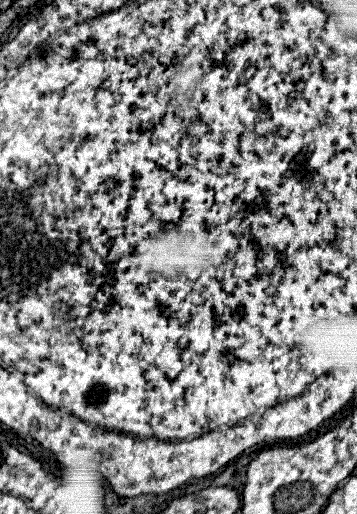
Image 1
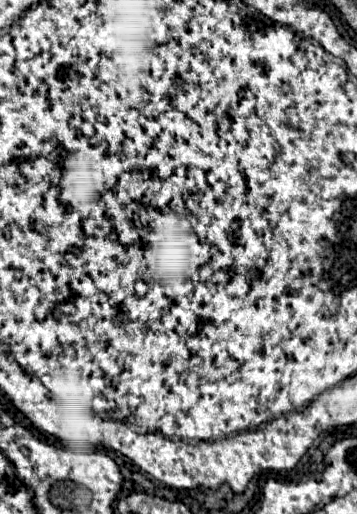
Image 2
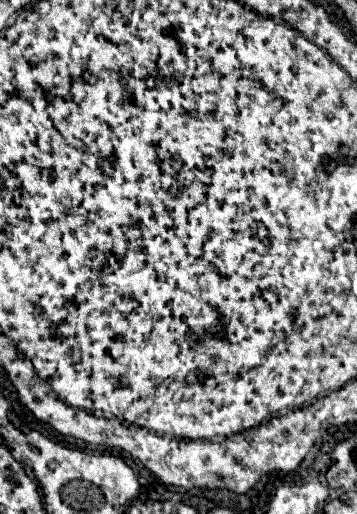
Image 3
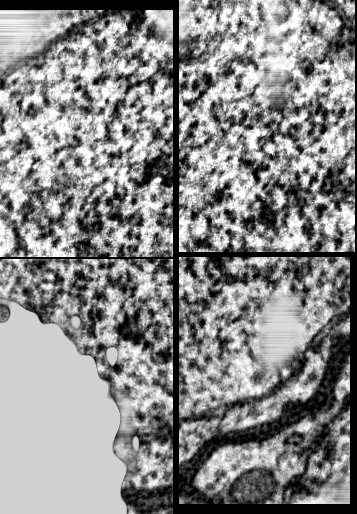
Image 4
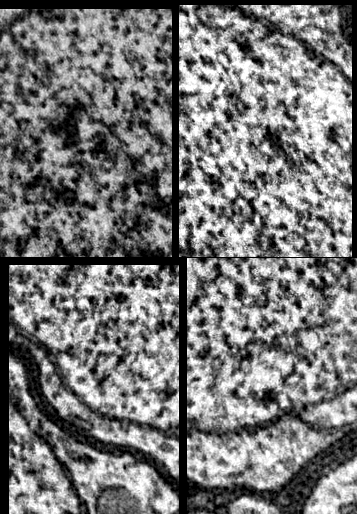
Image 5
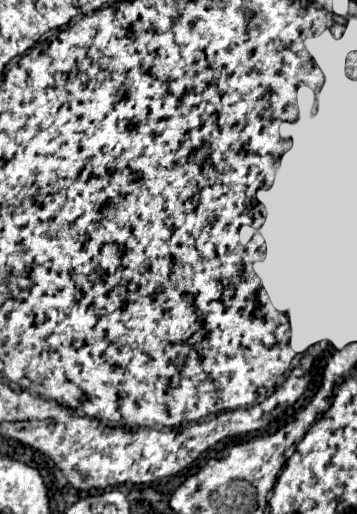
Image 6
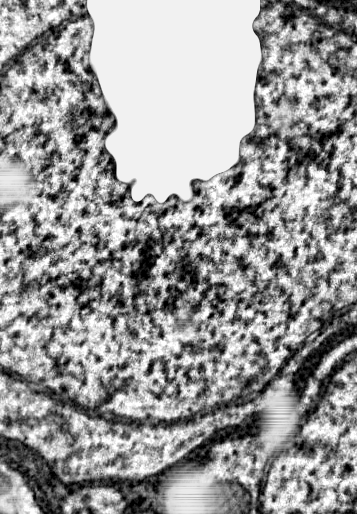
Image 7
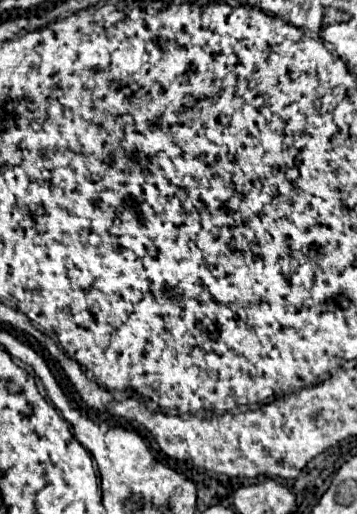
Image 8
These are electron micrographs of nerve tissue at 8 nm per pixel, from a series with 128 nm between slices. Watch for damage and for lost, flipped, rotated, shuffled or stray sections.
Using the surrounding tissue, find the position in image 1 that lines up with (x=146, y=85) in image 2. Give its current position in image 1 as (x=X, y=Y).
(x=210, y=85)

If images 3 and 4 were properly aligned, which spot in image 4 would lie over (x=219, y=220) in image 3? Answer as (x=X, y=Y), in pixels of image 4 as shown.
(x=131, y=230)

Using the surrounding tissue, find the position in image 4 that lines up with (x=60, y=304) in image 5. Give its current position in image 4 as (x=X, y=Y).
(x=297, y=285)

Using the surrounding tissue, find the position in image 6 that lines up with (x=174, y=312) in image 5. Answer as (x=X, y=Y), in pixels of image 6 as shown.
(x=190, y=304)

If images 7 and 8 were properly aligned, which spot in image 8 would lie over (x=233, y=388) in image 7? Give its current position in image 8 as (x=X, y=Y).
(x=123, y=388)

